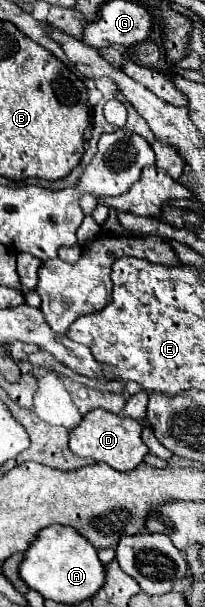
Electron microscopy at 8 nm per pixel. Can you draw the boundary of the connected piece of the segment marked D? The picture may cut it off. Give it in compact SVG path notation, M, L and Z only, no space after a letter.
M102 408L88 412L82 422L70 432L70 450L76 456L104 462L116 470L134 470L148 454L148 446L142 442L142 424L124 414L112 414Z

